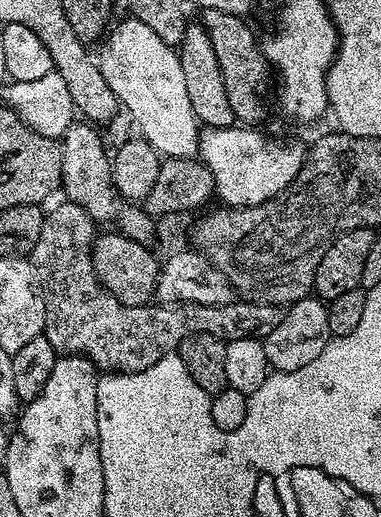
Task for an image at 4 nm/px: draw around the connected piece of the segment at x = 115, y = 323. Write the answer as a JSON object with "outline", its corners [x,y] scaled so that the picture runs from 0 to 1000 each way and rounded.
{"outline":[[[160,393],[113,416],[105,462],[73,497],[89,516],[100,561],[115,576],[115,646],[126,662],[136,662],[144,681],[226,689],[249,712],[278,723],[365,720],[449,687],[501,642],[556,646],[596,662],[696,660],[698,650],[735,631],[743,598],[732,590],[675,588],[643,576],[577,592],[325,592],[325,584],[307,580],[247,528],[236,480],[252,455],[249,427],[207,395]]]}

